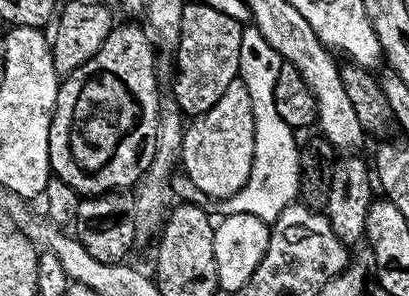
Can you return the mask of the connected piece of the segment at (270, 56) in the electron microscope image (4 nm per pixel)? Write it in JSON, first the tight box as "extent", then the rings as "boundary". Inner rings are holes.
{"extent":[221,26,300,222],"boundary":[[[254,26],[244,27],[243,37],[241,38],[241,50],[239,51],[239,75],[238,79],[242,80],[245,90],[249,94],[249,102],[253,106],[253,122],[255,123],[255,145],[253,146],[253,162],[251,163],[251,173],[245,182],[245,186],[241,186],[241,190],[237,190],[237,194],[233,194],[229,199],[222,201],[221,210],[223,216],[231,216],[232,214],[253,214],[257,218],[274,222],[281,214],[281,210],[285,210],[285,206],[296,203],[299,196],[299,150],[300,141],[295,141],[296,133],[285,122],[281,122],[281,114],[277,114],[277,105],[273,103],[273,86],[277,86],[277,70],[281,70],[281,66],[285,61],[279,57],[277,50],[273,50],[273,46],[269,46],[265,42],[265,38],[260,34]]]}

